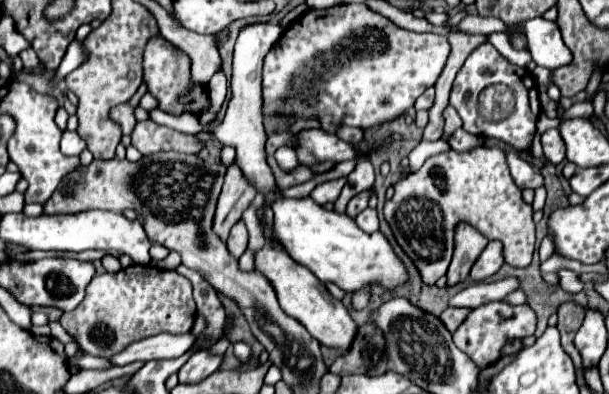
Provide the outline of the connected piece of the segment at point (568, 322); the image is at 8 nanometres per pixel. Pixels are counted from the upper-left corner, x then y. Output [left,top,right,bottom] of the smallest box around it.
[558,301,586,369]

